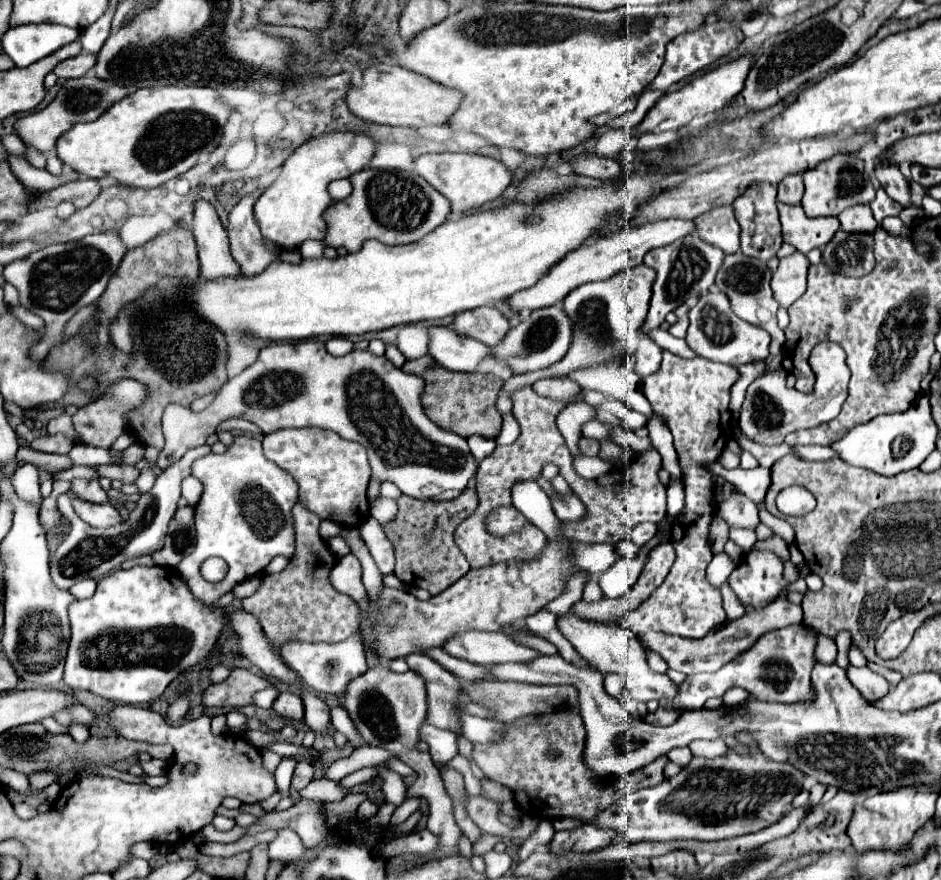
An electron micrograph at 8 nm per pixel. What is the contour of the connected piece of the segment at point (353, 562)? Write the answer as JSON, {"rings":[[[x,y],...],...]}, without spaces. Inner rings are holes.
{"rings":[[[353,552],[339,558],[335,568],[331,570],[331,584],[339,592],[353,596],[361,606],[363,606],[363,602],[367,602],[365,600],[367,598],[365,586],[361,582],[361,562]]]}

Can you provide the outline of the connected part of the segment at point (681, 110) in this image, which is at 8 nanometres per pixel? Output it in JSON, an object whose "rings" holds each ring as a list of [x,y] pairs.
{"rings":[[[747,54],[747,56],[741,56],[733,62],[725,62],[717,68],[713,68],[711,72],[703,74],[703,76],[697,76],[695,80],[691,80],[689,84],[685,84],[681,90],[677,92],[667,92],[659,98],[659,102],[647,112],[645,120],[639,124],[645,132],[653,132],[653,134],[659,134],[659,132],[669,132],[669,130],[679,130],[683,126],[687,126],[695,116],[705,116],[709,112],[717,112],[721,108],[725,108],[733,96],[737,96],[743,86],[745,86],[745,78],[751,70],[751,66],[755,64],[755,54]]]}

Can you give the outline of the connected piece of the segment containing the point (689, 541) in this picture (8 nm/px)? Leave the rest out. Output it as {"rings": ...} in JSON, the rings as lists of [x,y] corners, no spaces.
{"rings":[[[663,352],[661,368],[643,380],[645,398],[651,402],[653,412],[659,414],[665,426],[673,434],[673,444],[681,460],[685,476],[685,508],[675,516],[671,528],[671,542],[677,550],[677,560],[665,578],[665,582],[649,596],[637,610],[631,612],[623,626],[633,634],[659,630],[683,638],[701,638],[707,632],[725,624],[725,610],[721,590],[707,582],[707,564],[713,554],[709,548],[709,526],[713,520],[715,500],[711,474],[703,468],[707,462],[715,462],[729,438],[729,390],[737,382],[739,372],[733,366],[713,364],[701,358],[681,358],[671,352]]]}

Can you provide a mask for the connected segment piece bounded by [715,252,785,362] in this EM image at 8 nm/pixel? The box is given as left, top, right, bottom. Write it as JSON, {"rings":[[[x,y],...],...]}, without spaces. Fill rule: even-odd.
{"rings":[[[735,252],[735,254],[729,254],[725,256],[719,272],[717,272],[717,288],[729,296],[729,302],[731,302],[731,310],[745,322],[753,324],[753,326],[759,326],[763,330],[769,332],[771,336],[770,343],[770,355],[773,360],[781,356],[781,362],[783,359],[783,346],[785,345],[785,334],[783,330],[777,326],[777,302],[773,298],[773,292],[771,292],[771,270],[767,268],[765,262],[761,260],[753,260],[741,252]]]}

